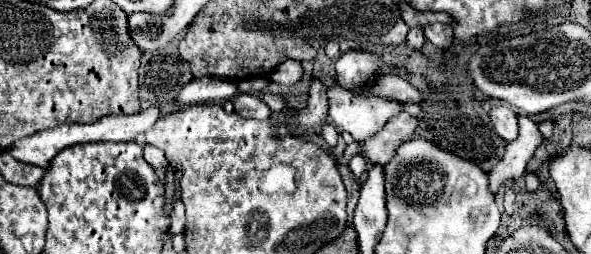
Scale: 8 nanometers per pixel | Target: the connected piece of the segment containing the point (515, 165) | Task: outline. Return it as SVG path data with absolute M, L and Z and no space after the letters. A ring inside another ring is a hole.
M519 116L519 138L515 142L509 142L505 148L503 160L489 172L491 180L491 190L497 194L499 186L507 178L519 178L525 172L527 162L533 158L537 146L543 142L543 134L539 132L537 124L527 118Z

